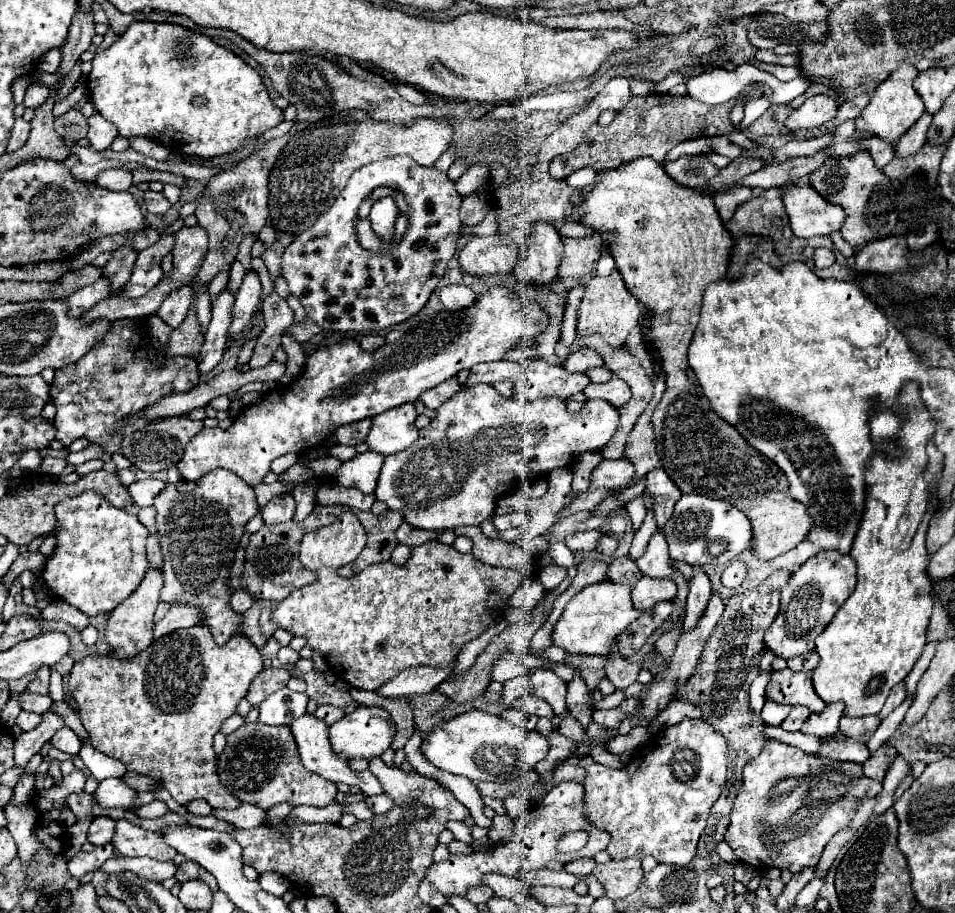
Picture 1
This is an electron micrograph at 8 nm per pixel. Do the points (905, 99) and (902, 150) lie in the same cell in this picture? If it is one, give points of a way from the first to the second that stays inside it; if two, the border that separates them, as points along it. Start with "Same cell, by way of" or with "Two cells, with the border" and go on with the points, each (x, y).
Two cells, with the border (894, 145), (897, 144), (900, 137), (904, 136), (904, 133), (907, 133), (909, 128), (912, 128), (912, 125), (915, 125), (915, 122), (926, 111)

